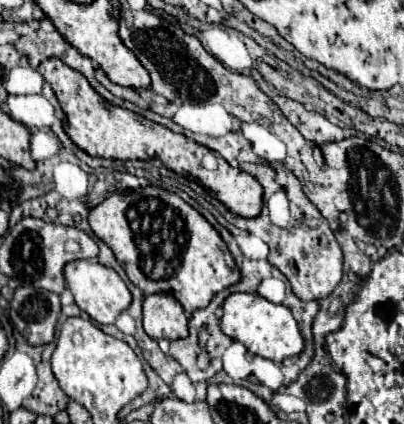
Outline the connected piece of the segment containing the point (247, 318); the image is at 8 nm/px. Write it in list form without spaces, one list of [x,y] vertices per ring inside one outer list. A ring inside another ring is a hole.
[[[232,293],[222,305],[220,327],[230,339],[246,345],[250,353],[278,361],[278,363],[284,361],[286,357],[298,355],[304,347],[304,339],[300,335],[298,323],[292,317],[290,309],[284,305],[270,303],[258,293]]]

